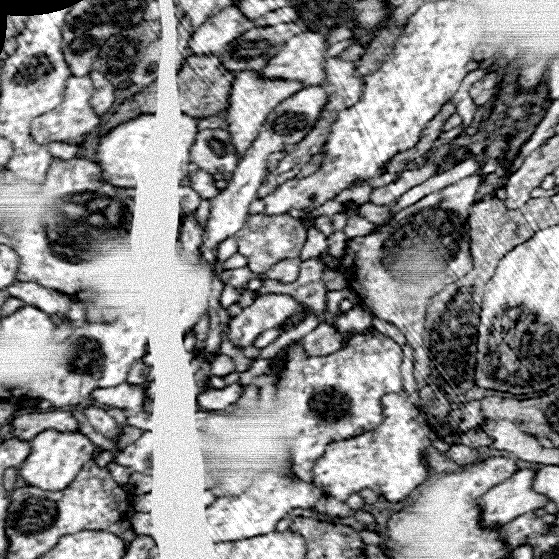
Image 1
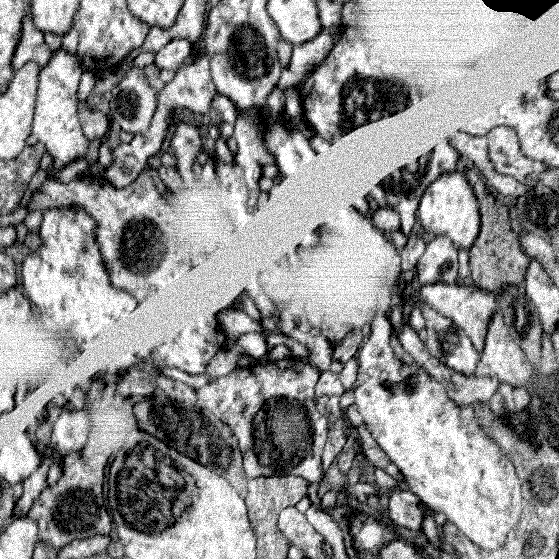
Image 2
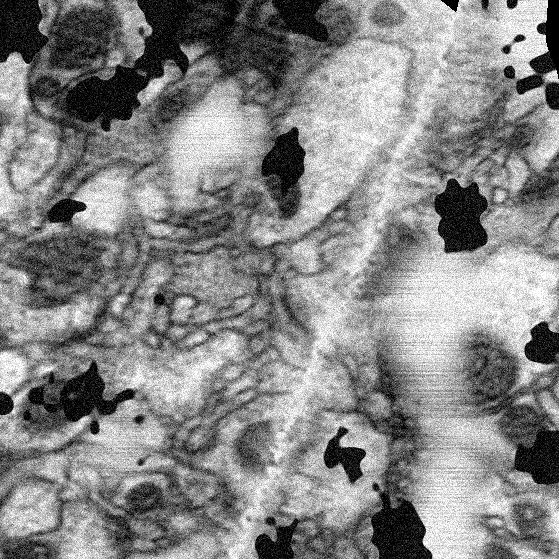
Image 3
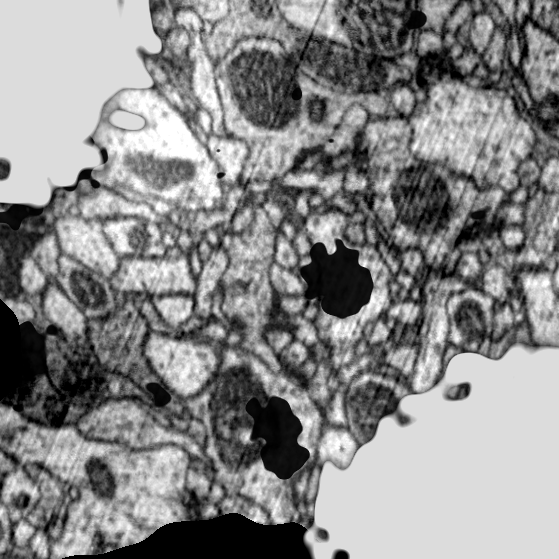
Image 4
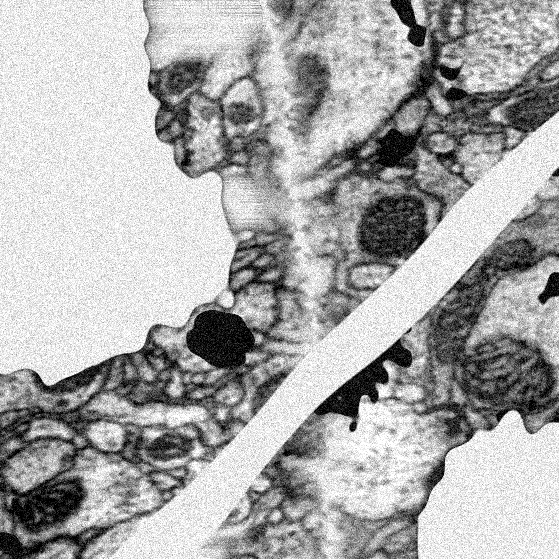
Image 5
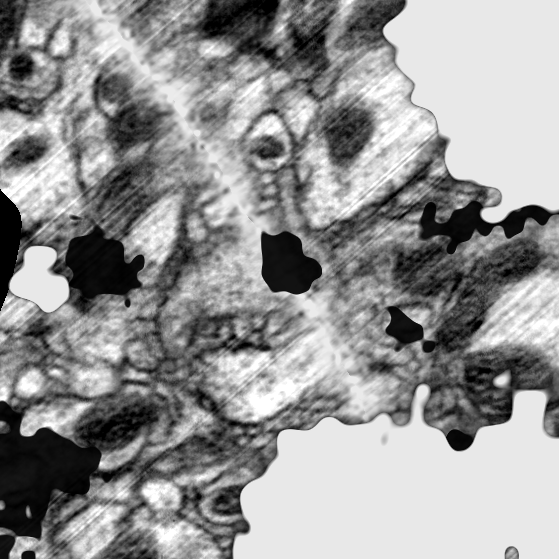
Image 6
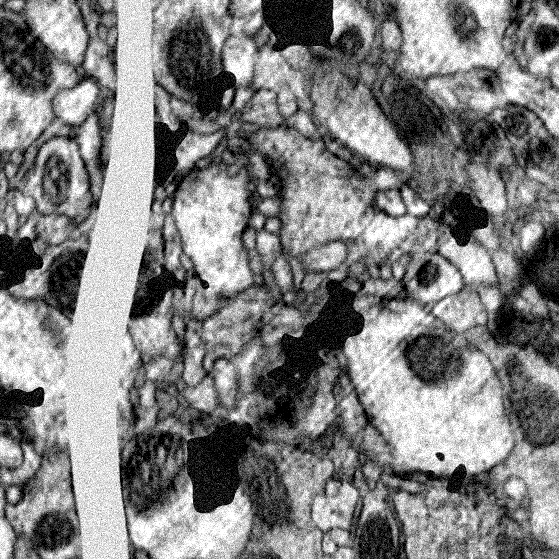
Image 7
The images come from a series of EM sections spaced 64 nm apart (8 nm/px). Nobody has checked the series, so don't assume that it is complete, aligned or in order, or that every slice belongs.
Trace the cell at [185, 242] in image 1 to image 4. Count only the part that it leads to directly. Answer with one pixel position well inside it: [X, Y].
[213, 329]

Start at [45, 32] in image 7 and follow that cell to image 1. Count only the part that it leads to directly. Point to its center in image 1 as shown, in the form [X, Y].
[55, 460]

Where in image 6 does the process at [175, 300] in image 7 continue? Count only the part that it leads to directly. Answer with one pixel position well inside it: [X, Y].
[318, 404]

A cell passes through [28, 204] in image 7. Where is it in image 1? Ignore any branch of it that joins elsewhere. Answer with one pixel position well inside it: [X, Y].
[233, 482]

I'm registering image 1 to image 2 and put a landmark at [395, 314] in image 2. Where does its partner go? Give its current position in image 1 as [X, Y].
[266, 188]

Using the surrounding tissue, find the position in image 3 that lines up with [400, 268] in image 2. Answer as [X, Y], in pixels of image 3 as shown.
[170, 235]

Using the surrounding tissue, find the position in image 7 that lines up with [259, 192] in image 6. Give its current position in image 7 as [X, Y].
[386, 263]

